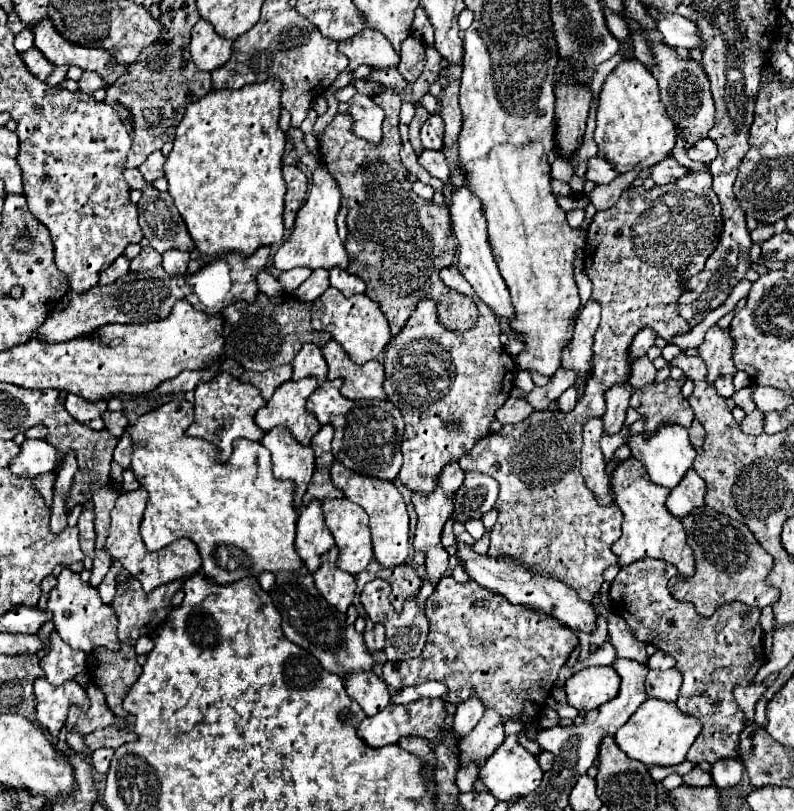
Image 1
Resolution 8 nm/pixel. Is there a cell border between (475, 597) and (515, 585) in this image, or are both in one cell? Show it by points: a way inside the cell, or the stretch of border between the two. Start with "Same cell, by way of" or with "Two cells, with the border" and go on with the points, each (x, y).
Two cells, with the border (470, 579), (475, 580), (481, 587), (505, 596), (506, 600), (509, 600), (512, 604), (532, 607), (534, 610), (548, 613), (558, 620)

